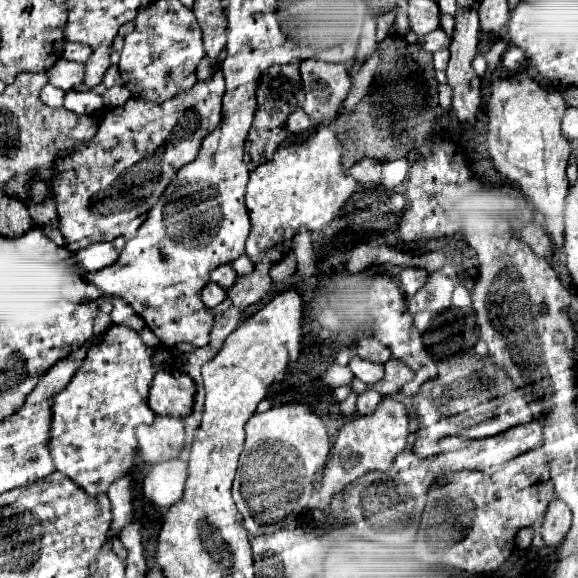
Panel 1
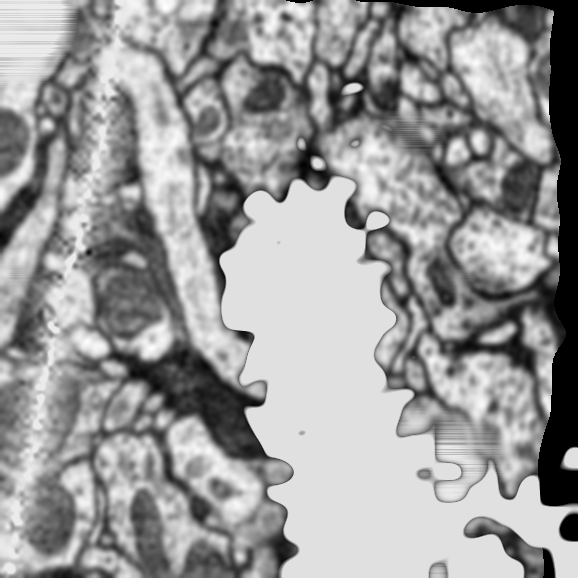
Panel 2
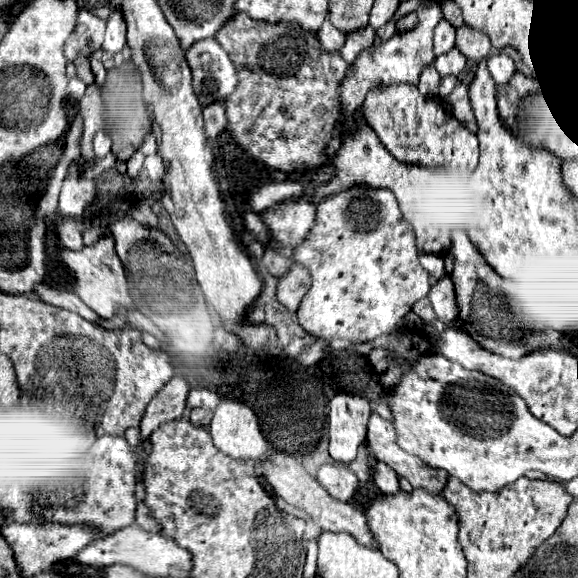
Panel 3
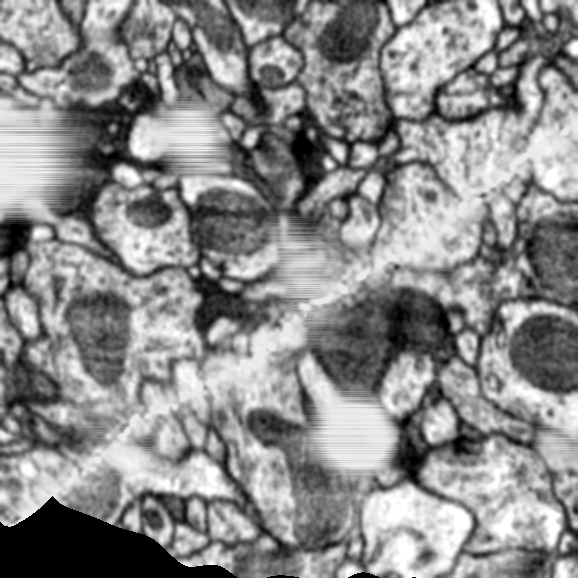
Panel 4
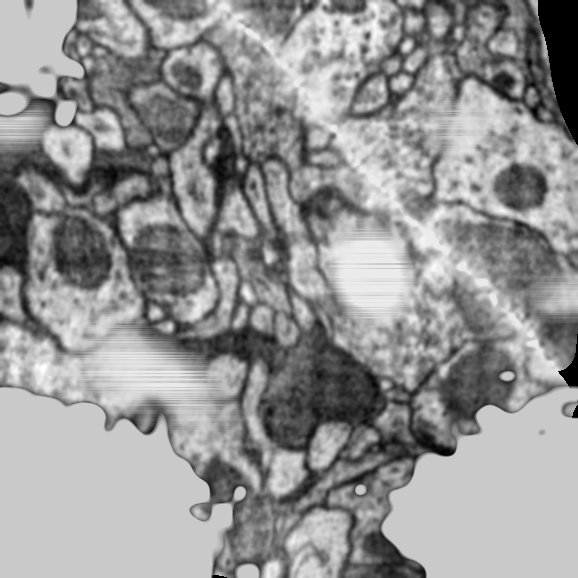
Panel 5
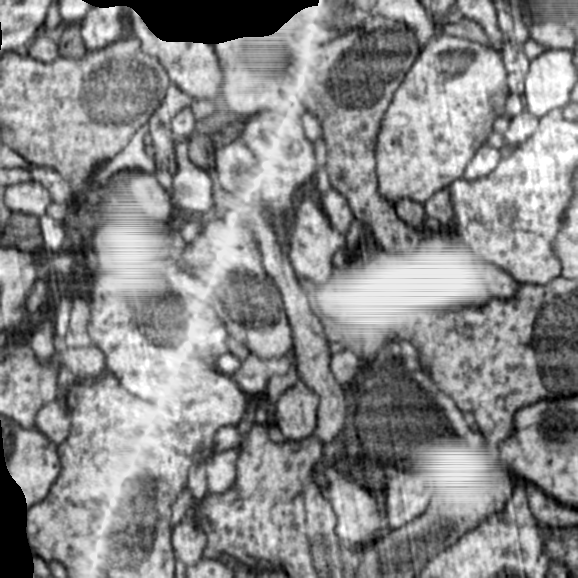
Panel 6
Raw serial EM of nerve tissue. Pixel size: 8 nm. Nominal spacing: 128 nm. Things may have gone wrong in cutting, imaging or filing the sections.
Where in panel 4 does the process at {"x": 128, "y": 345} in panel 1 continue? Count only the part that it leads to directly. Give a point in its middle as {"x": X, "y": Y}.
{"x": 558, "y": 378}

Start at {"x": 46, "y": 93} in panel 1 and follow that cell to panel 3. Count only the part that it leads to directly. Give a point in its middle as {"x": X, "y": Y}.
{"x": 503, "y": 69}

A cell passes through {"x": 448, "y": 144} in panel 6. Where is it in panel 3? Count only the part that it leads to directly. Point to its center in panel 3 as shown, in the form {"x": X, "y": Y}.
{"x": 405, "y": 56}

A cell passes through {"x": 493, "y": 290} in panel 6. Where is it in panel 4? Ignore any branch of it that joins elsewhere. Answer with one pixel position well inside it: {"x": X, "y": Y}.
{"x": 503, "y": 216}

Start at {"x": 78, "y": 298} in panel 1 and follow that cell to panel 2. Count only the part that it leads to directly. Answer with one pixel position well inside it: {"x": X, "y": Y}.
{"x": 385, "y": 181}

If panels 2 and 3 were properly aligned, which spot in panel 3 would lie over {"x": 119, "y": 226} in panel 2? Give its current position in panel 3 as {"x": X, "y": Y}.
{"x": 136, "y": 190}

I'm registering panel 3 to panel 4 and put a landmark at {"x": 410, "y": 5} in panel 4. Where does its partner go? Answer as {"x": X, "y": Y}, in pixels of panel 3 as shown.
{"x": 356, "y": 32}

